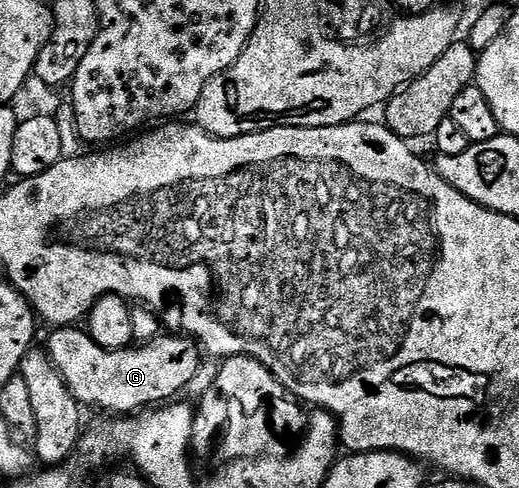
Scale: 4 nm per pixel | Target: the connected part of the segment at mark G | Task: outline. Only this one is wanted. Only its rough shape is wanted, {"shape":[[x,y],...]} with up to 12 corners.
{"shape":[[79,326],[45,348],[80,405],[138,414],[205,364],[186,334],[106,348]]}

